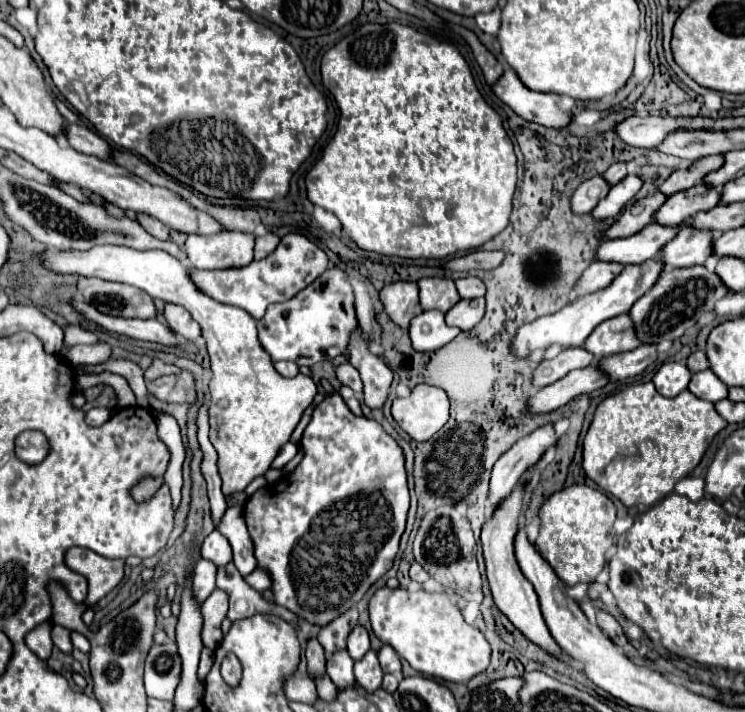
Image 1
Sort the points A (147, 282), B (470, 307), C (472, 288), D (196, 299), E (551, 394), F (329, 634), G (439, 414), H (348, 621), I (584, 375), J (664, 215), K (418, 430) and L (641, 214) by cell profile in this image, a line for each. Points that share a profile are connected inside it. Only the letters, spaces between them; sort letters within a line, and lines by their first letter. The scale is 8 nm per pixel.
A D
B
C
E I
F H
G K
J
L

